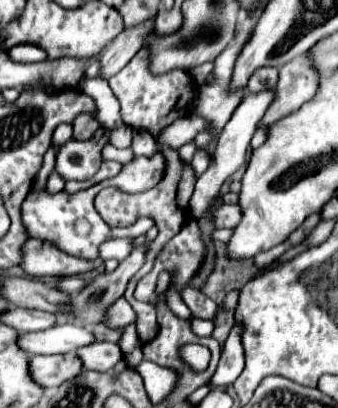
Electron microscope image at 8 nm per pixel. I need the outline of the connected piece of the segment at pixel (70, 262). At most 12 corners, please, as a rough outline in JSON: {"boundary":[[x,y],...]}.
{"boundary":[[43,239],[25,243],[21,267],[33,277],[93,271],[103,259],[67,255]]}

